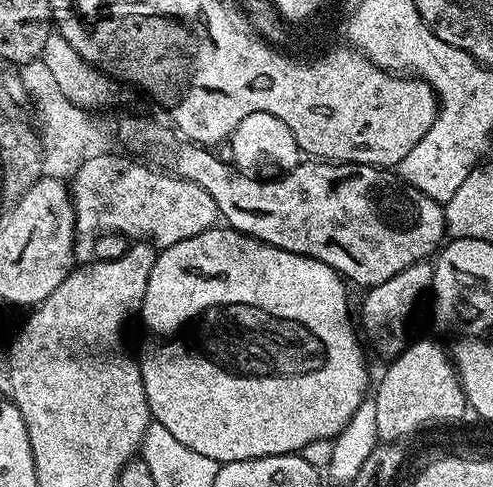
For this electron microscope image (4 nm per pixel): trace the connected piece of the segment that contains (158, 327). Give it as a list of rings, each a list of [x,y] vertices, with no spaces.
[[[226,226],[210,228],[193,238],[185,238],[185,242],[177,242],[162,249],[155,257],[153,270],[149,270],[149,286],[145,286],[143,307],[137,313],[138,319],[143,319],[144,336],[143,353],[138,353],[137,359],[153,420],[165,426],[181,445],[215,459],[220,466],[238,460],[280,456],[290,452],[299,454],[309,442],[338,436],[349,418],[353,418],[353,410],[357,410],[357,406],[361,406],[361,402],[369,396],[367,364],[363,361],[364,345],[357,335],[356,325],[355,328],[351,325],[351,316],[347,313],[346,287],[348,285],[343,277],[325,262],[281,250]]]

